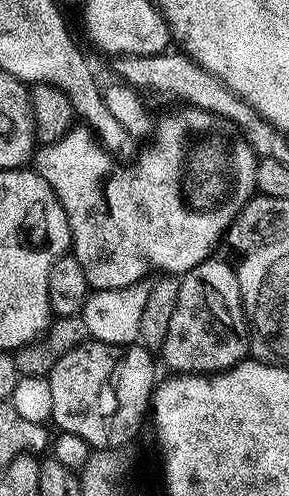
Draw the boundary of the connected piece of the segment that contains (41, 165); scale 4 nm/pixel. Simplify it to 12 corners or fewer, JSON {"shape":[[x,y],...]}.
{"shape":[[180,109],[128,172],[84,126],[32,167],[90,289],[210,259],[252,146]]}

